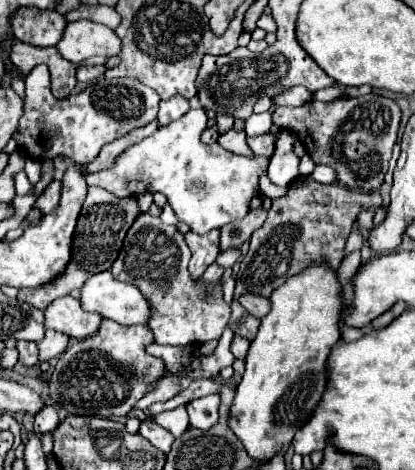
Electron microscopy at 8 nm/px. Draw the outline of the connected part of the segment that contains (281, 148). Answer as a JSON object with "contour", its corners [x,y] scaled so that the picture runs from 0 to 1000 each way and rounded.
{"contour":[[[670,277],[665,315],[651,336],[646,379],[680,400],[694,400],[718,374],[718,345],[723,336],[708,323],[708,285],[699,277]]]}

